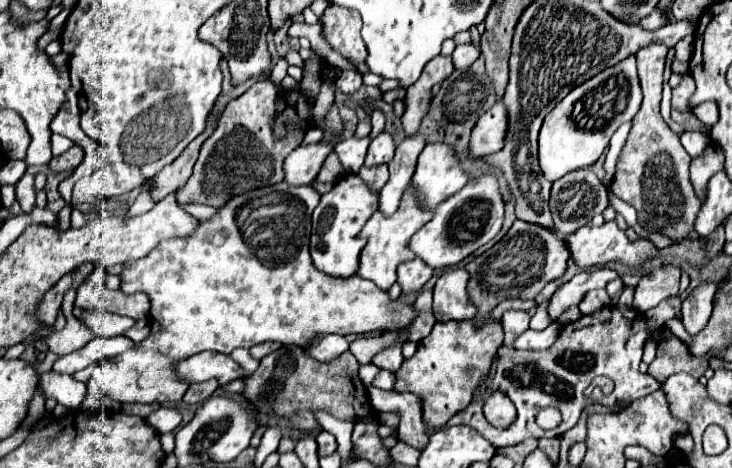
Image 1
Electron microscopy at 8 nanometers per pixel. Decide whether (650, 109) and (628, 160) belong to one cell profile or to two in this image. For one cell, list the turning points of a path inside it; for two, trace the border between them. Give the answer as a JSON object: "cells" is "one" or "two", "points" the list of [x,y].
{"cells":"one","points":[[640,154]]}

